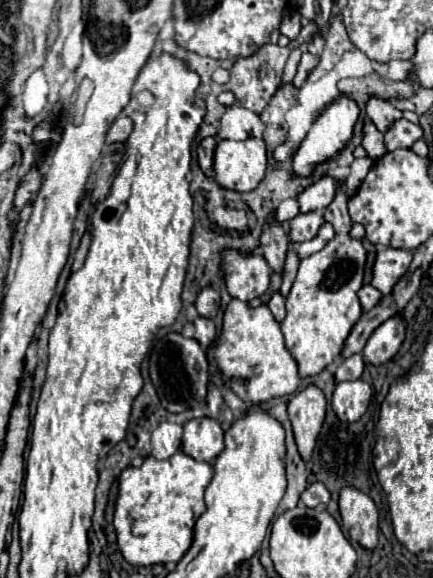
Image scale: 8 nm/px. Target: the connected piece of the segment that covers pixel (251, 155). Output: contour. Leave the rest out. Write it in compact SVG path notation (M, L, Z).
M247 138L243 142L221 140L215 150L215 180L223 188L251 192L265 178L267 148L263 138Z

